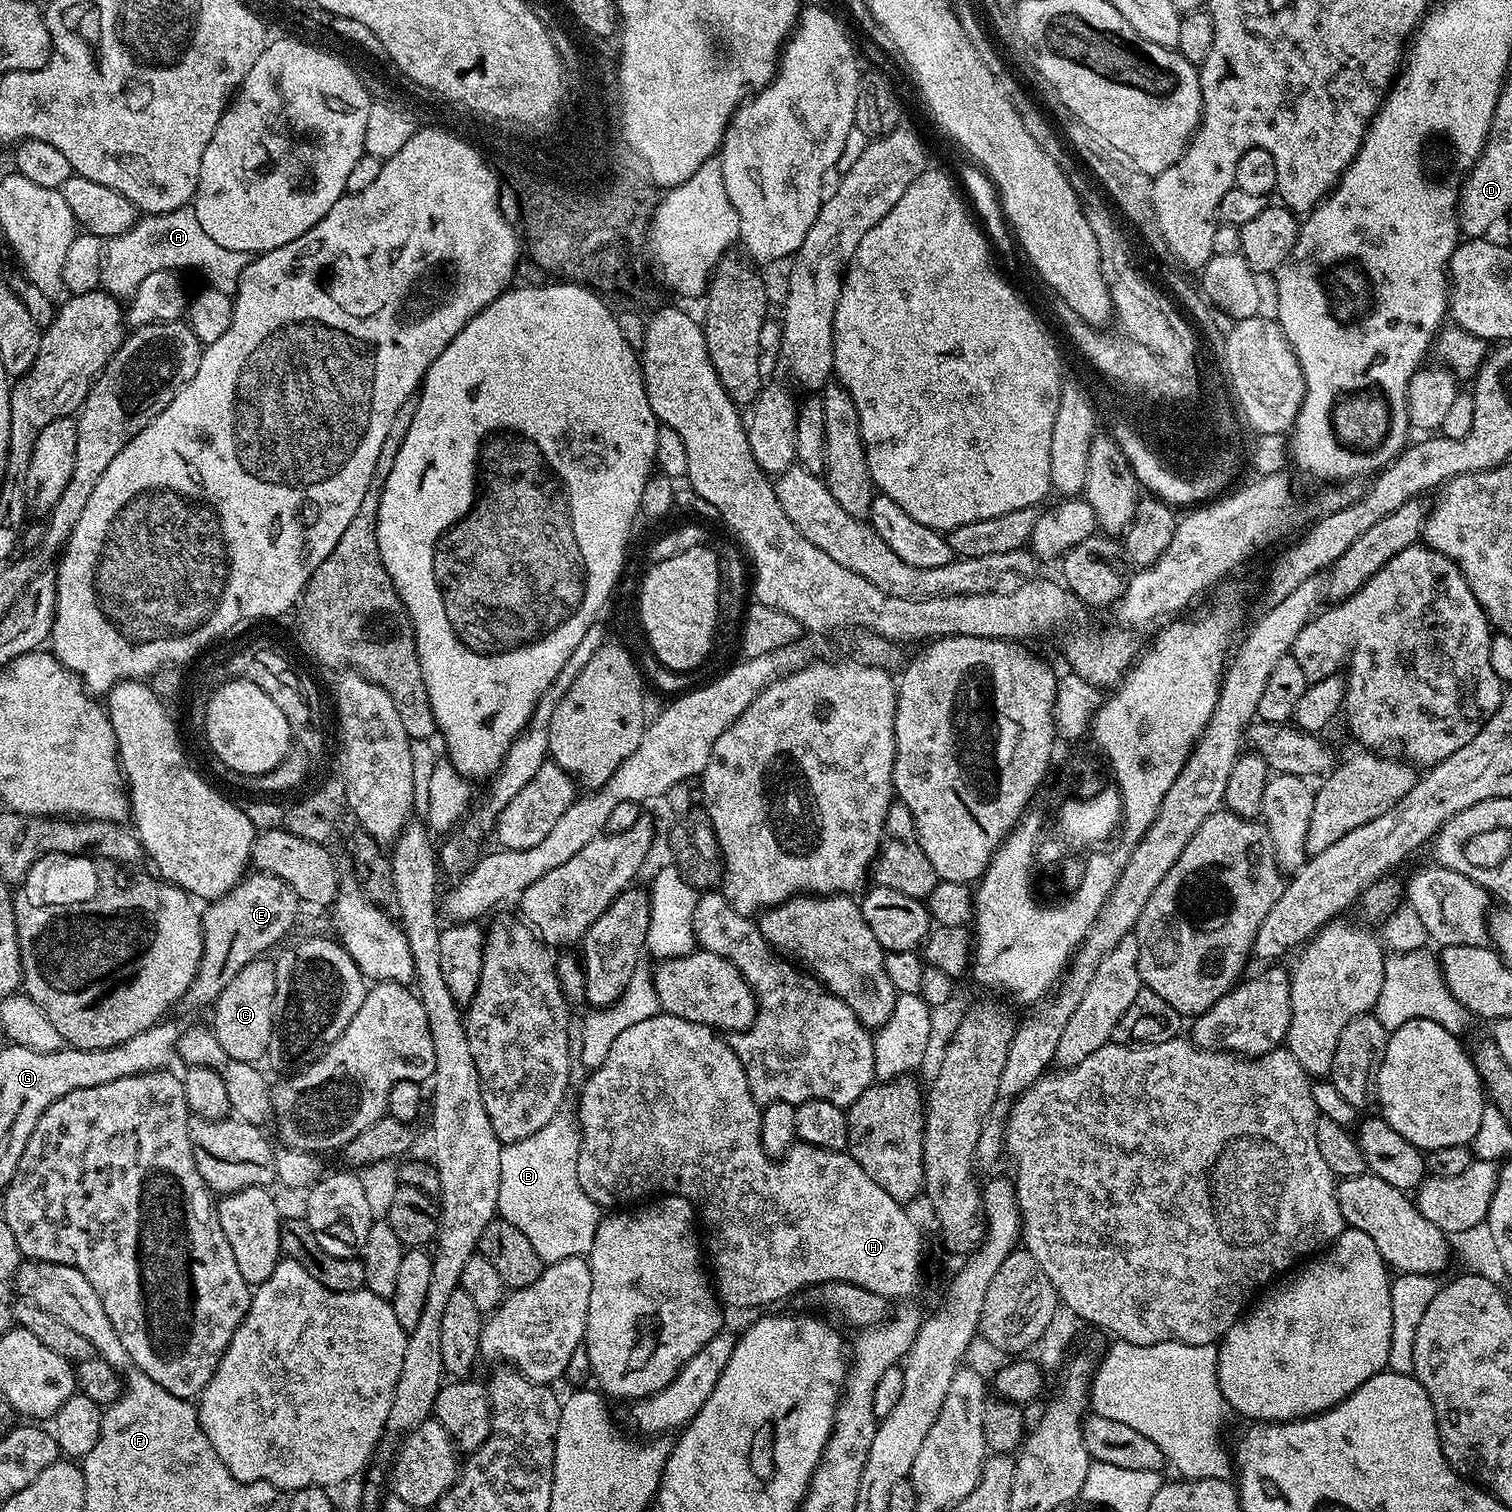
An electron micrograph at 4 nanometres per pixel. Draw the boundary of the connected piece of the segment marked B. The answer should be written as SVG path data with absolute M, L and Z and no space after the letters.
M564 1105L555 1117L535 1131L529 1138L520 1139L501 1147L501 1177L497 1213L503 1220L521 1230L530 1241L530 1246L546 1264L562 1258L587 1255L593 1246L594 1234L602 1215L593 1195L584 1187L580 1173L580 1135L575 1109Z

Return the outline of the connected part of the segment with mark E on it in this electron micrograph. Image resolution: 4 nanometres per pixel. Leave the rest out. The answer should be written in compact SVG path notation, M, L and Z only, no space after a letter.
M266 872L249 873L224 896L211 901L200 912L202 926L202 958L194 982L181 998L179 1007L188 1012L207 1009L230 986L230 978L250 962L261 959L296 924L302 901L281 879Z

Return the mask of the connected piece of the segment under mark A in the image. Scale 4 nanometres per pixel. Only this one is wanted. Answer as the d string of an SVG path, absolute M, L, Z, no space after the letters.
M185 206L178 210L163 212L157 216L141 215L126 234L118 234L107 241L102 252L100 282L103 291L117 298L130 298L142 286L149 274L158 270L185 270L193 268L204 275L204 284L235 297L242 270L254 259L253 253L242 250L226 250L226 246L214 242L198 223L195 207Z

